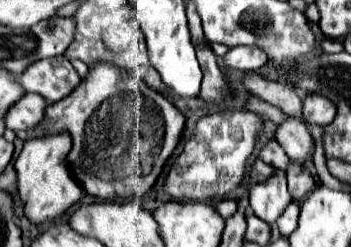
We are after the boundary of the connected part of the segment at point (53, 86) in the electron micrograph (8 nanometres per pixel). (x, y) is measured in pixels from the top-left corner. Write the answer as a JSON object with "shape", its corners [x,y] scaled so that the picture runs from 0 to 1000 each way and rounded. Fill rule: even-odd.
{"shape":[[[171,223],[85,255],[74,287],[46,312],[46,328],[68,368],[108,377],[137,417],[154,417],[182,401],[228,336],[228,304],[205,271],[205,255],[182,223]]]}

